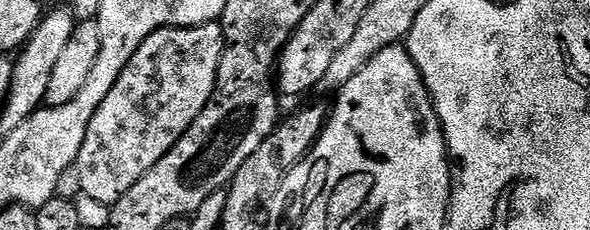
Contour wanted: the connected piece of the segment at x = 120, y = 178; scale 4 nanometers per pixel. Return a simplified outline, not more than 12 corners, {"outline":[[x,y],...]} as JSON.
{"outline":[[217,21],[160,29],[123,67],[75,164],[111,207],[215,91]]}

